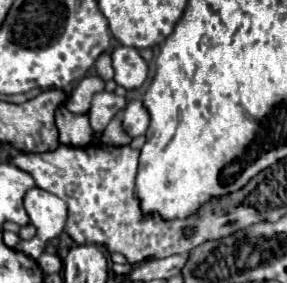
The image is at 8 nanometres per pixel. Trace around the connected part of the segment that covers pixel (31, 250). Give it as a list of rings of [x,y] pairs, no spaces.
[[[34,187],[26,193],[24,207],[30,223],[36,227],[36,235],[30,240],[21,240],[16,245],[16,251],[38,259],[44,247],[64,231],[68,219],[68,205],[60,197]]]

